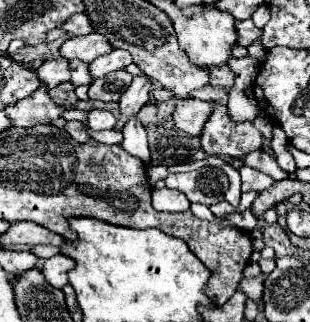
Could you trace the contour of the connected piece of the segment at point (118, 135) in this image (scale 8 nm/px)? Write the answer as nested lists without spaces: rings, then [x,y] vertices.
[[[87,127],[87,133],[93,135],[91,139],[101,141],[101,143],[107,145],[120,144],[123,140],[123,133],[121,131],[93,131],[93,129]]]

